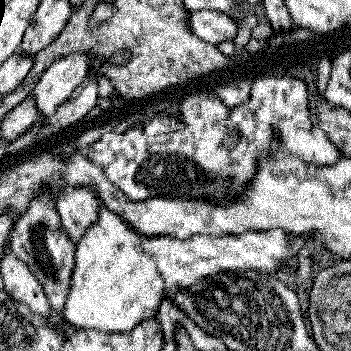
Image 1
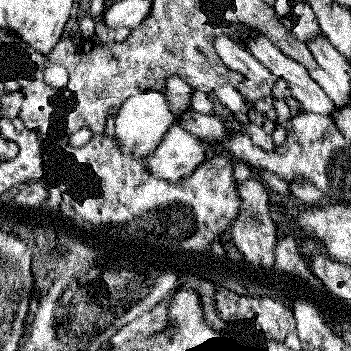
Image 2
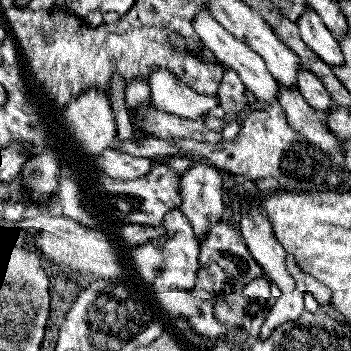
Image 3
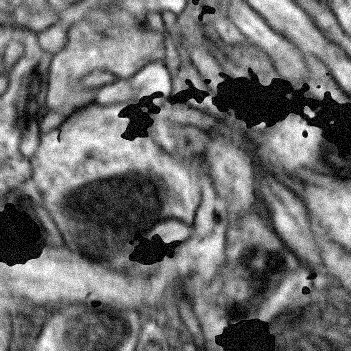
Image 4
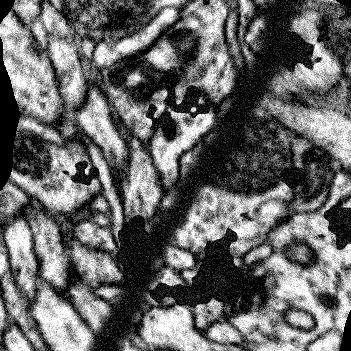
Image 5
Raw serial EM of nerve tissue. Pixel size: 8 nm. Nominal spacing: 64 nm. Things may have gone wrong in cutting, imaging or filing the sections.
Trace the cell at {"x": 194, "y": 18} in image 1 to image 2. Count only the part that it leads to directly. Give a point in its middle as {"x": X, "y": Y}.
{"x": 134, "y": 11}

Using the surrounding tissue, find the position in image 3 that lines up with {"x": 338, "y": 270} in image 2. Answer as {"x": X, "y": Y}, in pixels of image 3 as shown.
{"x": 276, "y": 257}

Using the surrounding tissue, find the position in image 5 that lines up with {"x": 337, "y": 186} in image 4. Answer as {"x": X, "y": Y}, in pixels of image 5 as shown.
{"x": 38, "y": 127}

